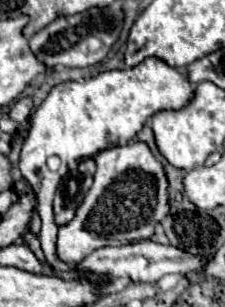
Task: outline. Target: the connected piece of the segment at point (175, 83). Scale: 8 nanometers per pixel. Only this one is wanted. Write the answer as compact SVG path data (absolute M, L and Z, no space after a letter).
M150 57L142 65L128 67L122 71L106 71L88 81L66 81L56 85L42 105L30 115L28 135L20 149L16 163L22 177L32 185L38 195L38 215L42 219L40 243L48 265L56 273L76 273L78 279L86 279L104 291L112 279L94 277L94 273L78 273L74 265L68 265L56 257L56 233L58 225L52 219L52 197L64 169L76 169L80 161L94 157L96 153L126 145L136 137L148 117L162 109L182 109L192 99L192 85L186 75L168 67L164 61Z

